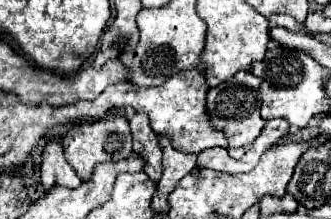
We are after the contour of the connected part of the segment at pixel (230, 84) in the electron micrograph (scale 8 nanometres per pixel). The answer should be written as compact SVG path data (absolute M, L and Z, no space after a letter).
M241 70L227 82L211 88L207 94L207 112L211 116L211 124L217 130L225 132L229 140L229 148L241 148L241 146L249 148L265 126L259 114L259 86L261 86L261 78L257 78L253 72Z

